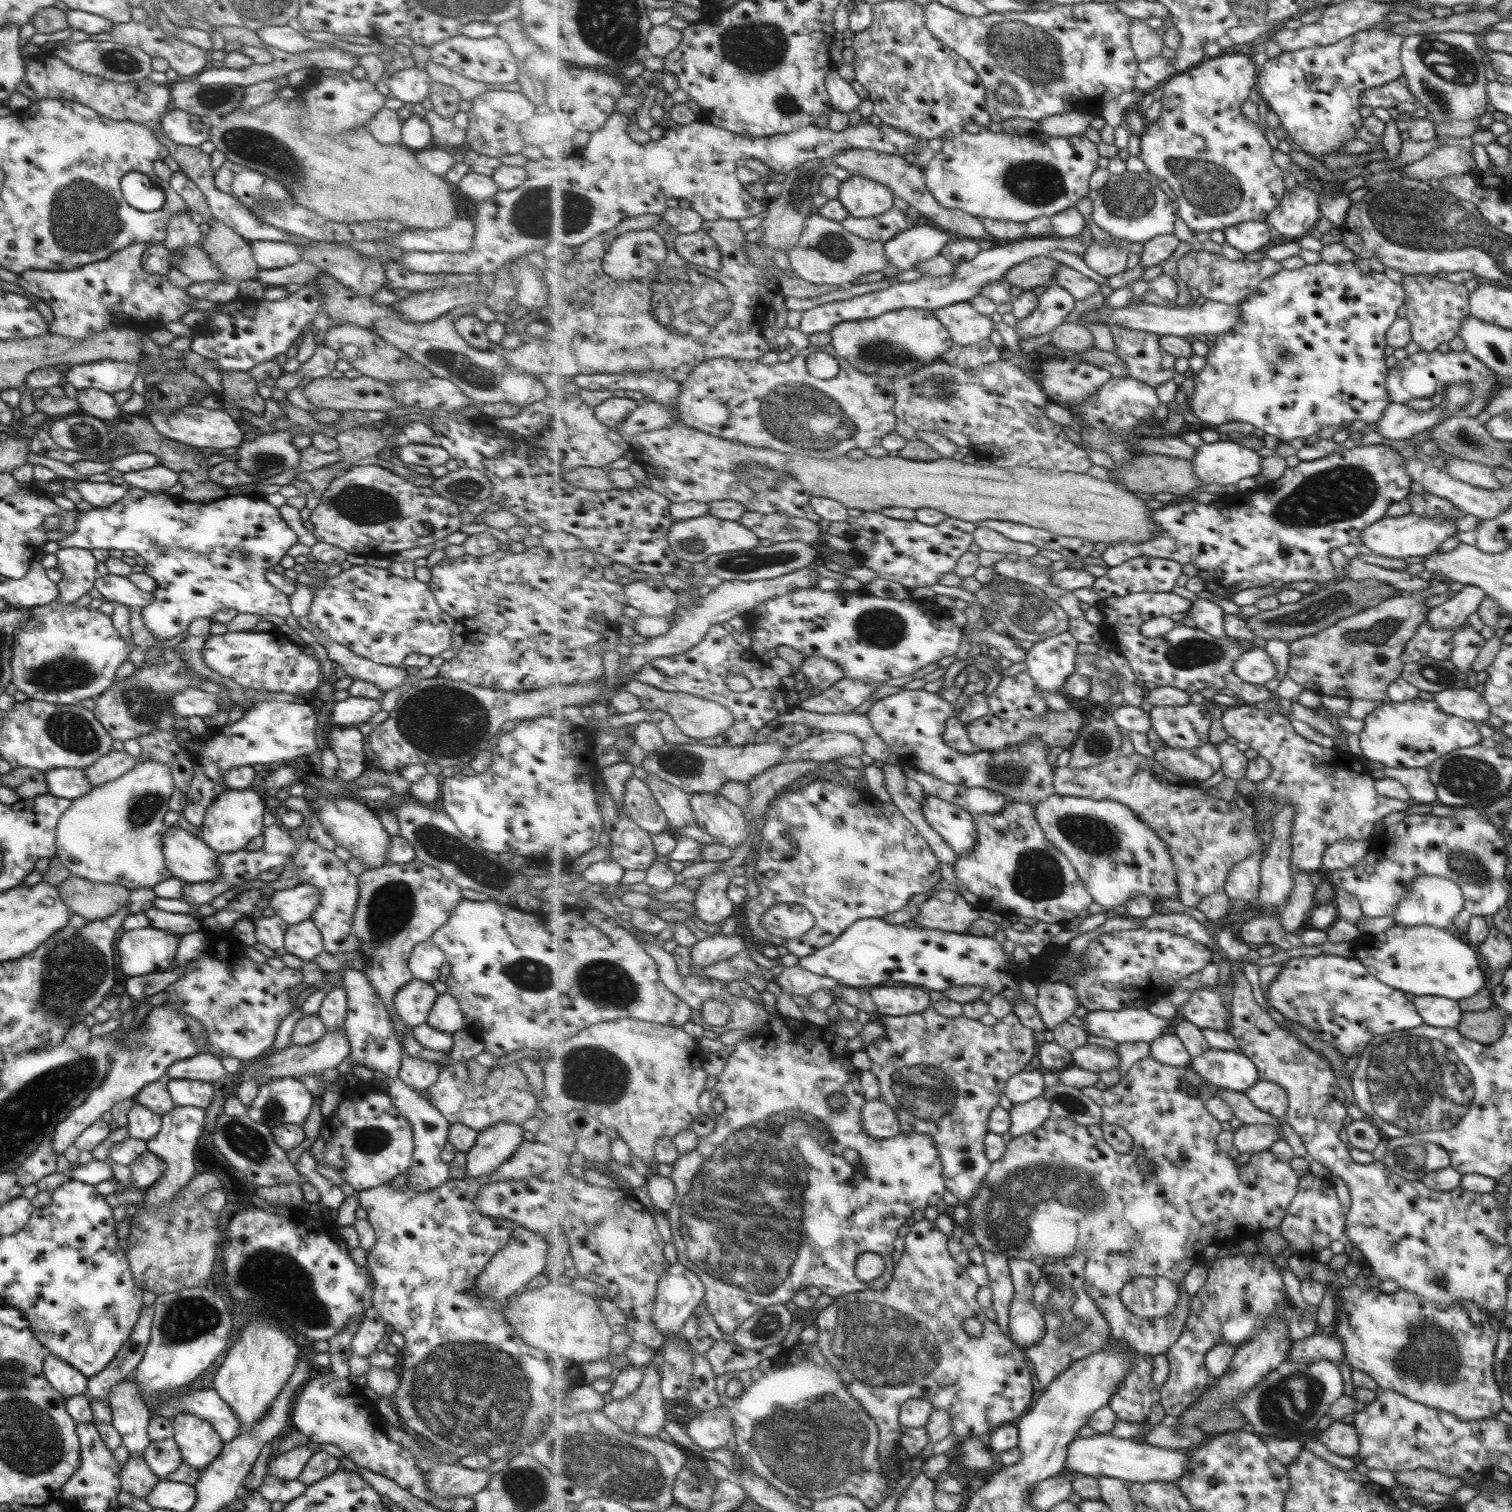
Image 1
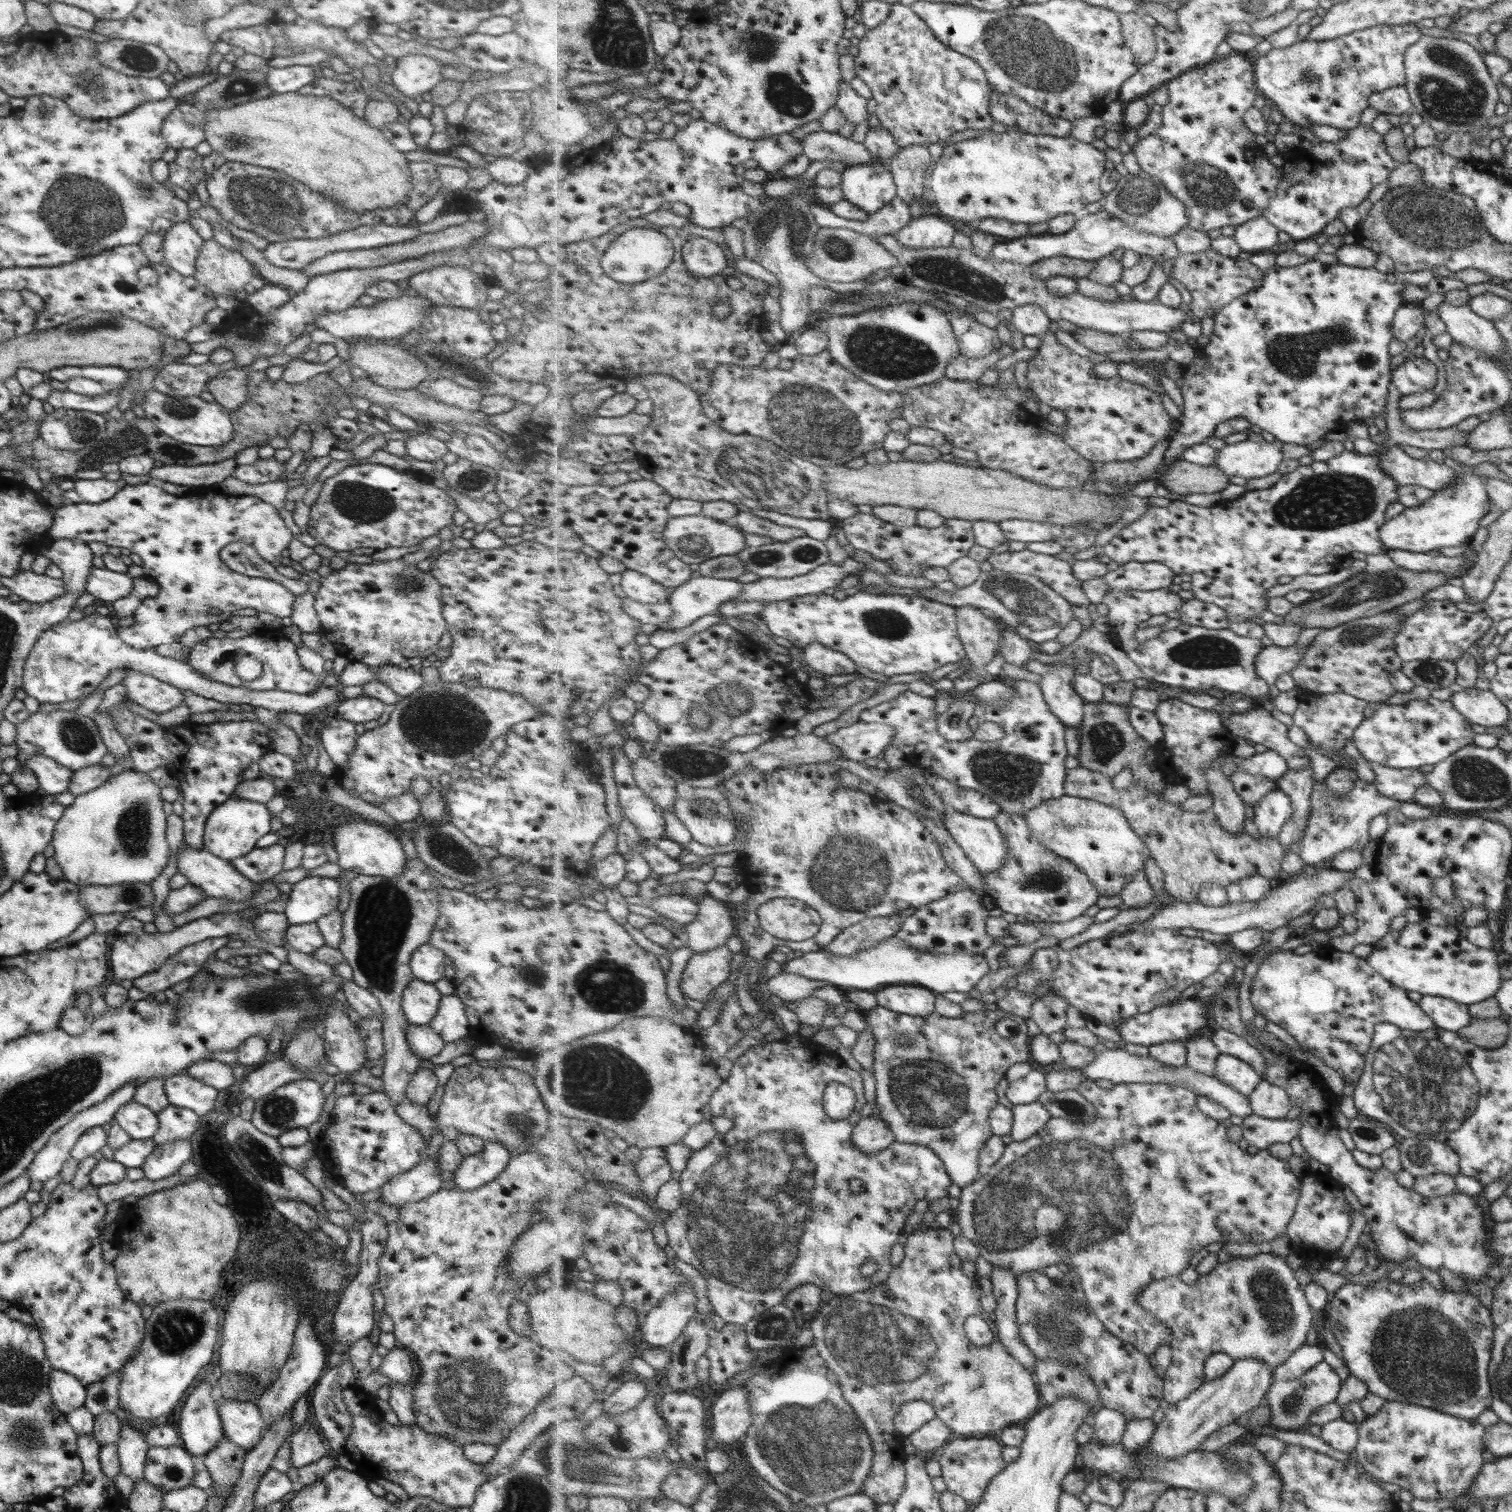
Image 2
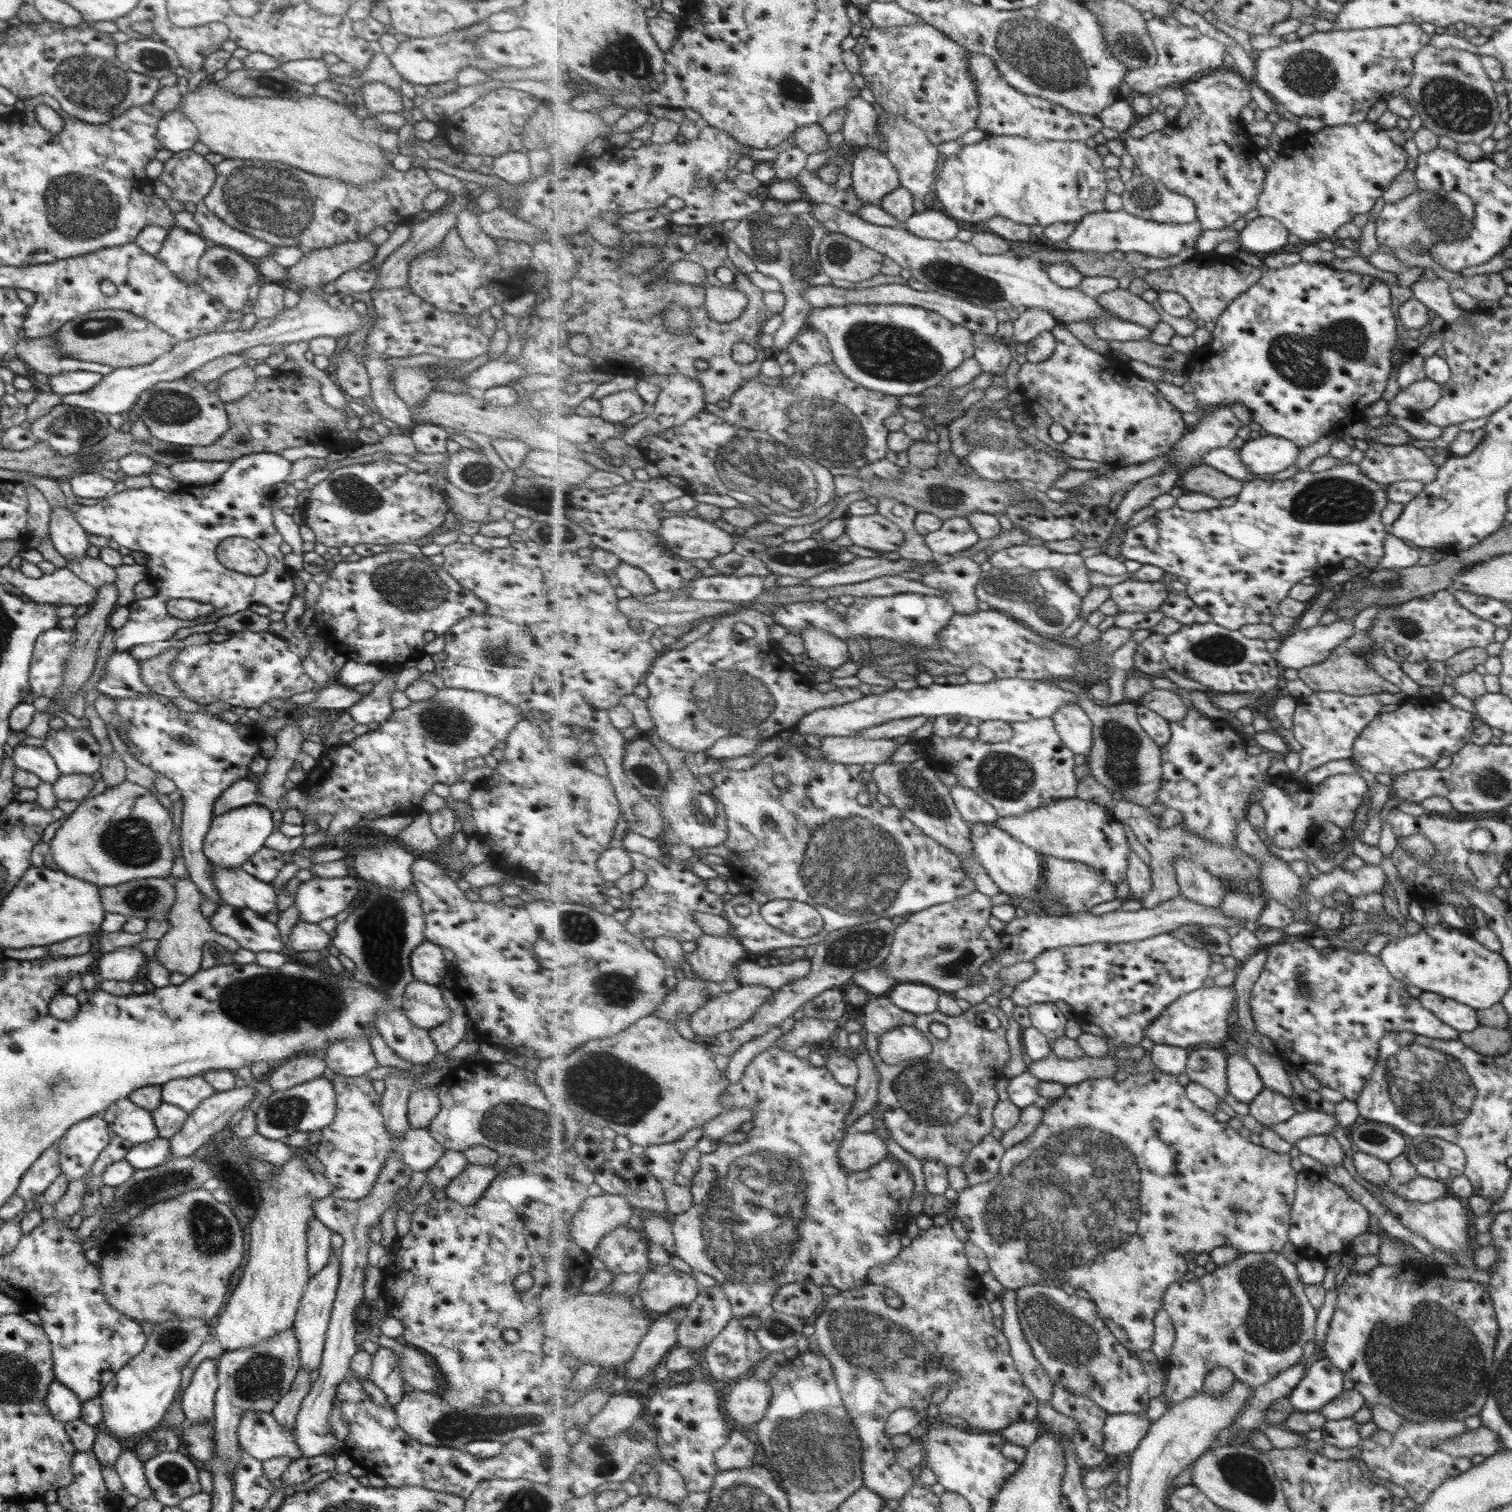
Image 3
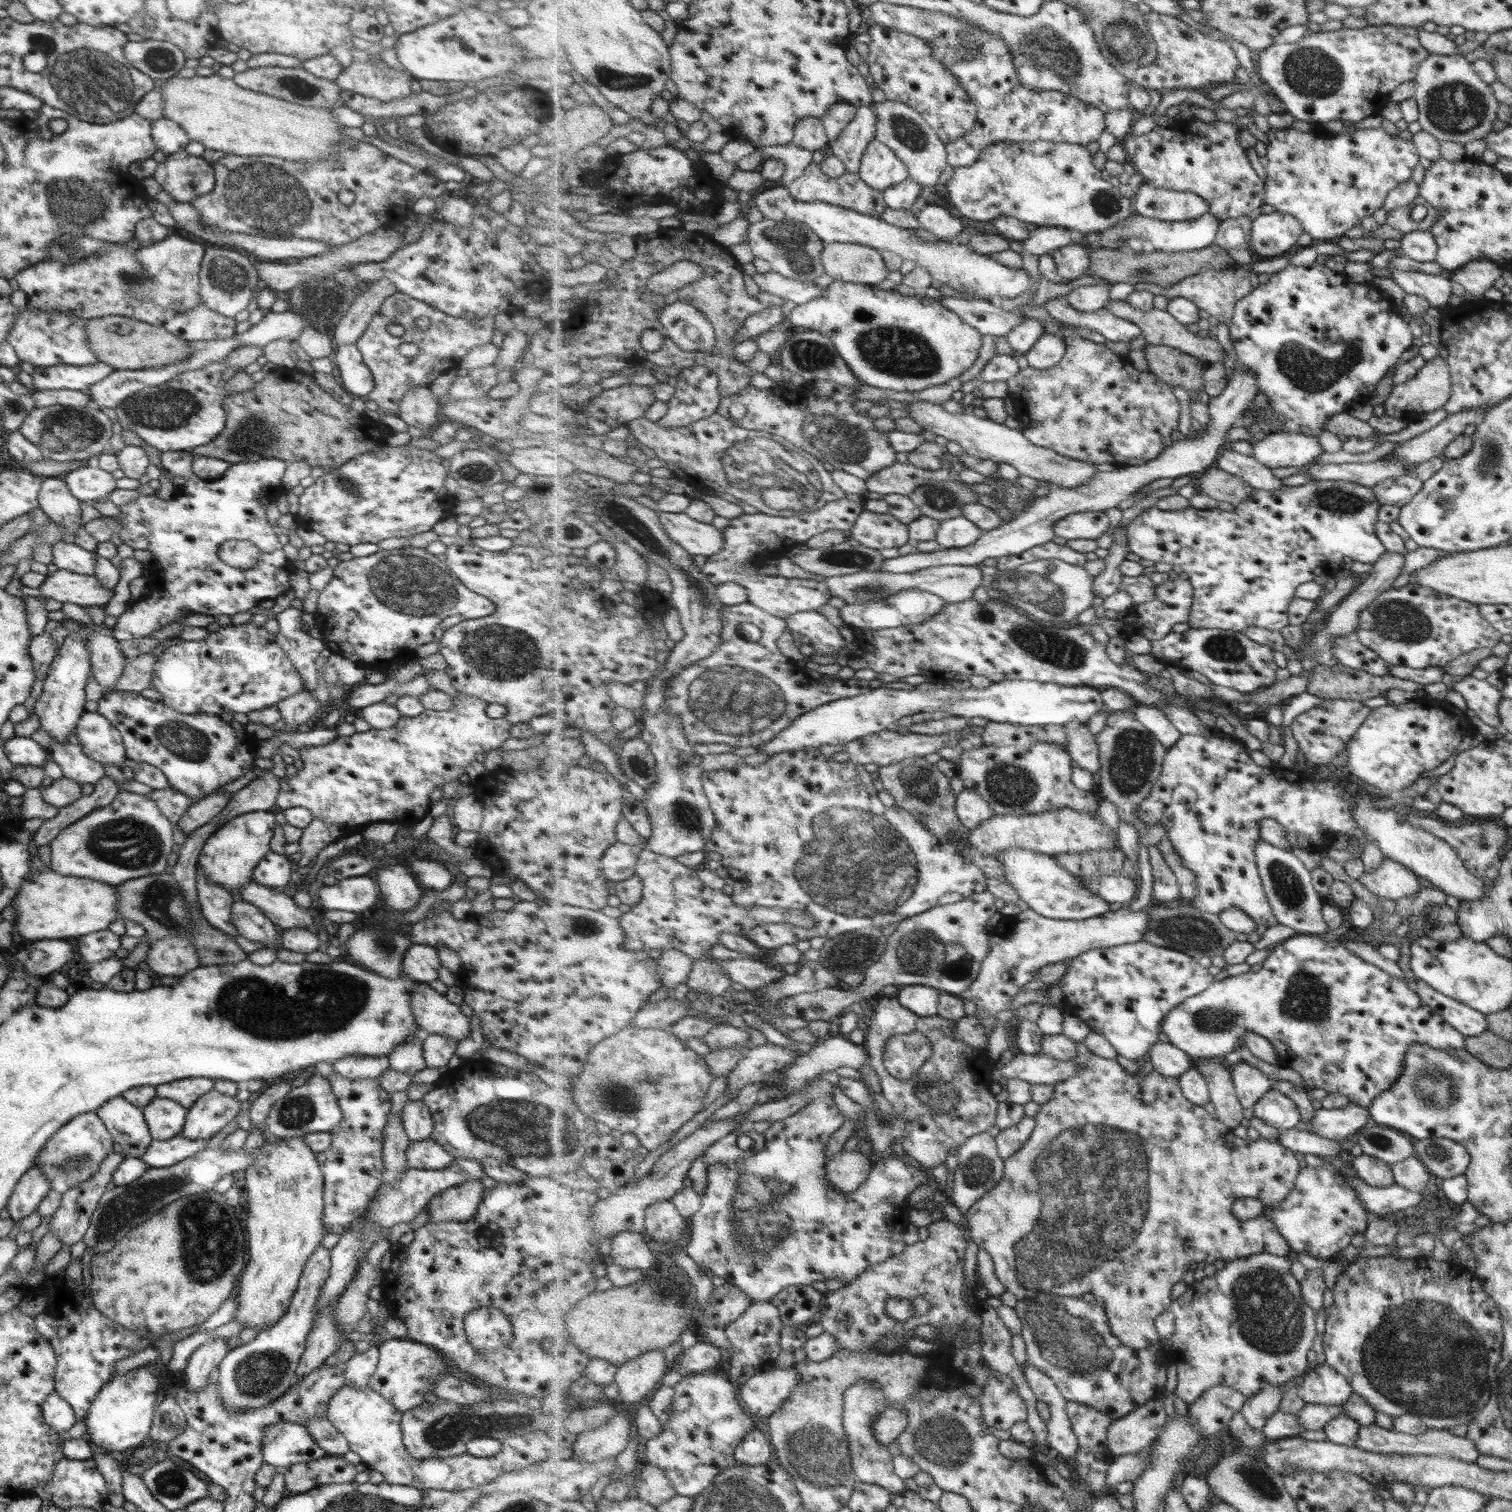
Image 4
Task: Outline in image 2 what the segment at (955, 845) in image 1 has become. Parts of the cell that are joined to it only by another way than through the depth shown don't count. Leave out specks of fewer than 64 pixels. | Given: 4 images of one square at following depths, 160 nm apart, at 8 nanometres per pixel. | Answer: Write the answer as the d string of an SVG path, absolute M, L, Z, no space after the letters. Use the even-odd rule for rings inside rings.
M950 805L945 808L944 825L969 860L983 875L999 873L1010 850L1006 836L995 820L963 814Z

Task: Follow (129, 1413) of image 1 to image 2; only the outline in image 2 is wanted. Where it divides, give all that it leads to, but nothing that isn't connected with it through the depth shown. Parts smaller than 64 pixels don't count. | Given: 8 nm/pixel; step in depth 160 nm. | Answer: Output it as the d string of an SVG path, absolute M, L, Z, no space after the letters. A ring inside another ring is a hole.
M123 1419L120 1423L119 1438L116 1442L116 1452L119 1462L119 1472L133 1483L143 1479L146 1452L148 1449L144 1436L136 1429L132 1429Z

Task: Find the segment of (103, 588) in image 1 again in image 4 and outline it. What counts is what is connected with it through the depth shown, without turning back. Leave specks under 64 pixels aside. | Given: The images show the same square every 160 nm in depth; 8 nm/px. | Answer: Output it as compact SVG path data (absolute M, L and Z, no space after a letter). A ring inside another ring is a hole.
M57 541L51 546L52 563L59 570L66 570L75 574L92 575L94 569L93 551L85 551L73 542Z

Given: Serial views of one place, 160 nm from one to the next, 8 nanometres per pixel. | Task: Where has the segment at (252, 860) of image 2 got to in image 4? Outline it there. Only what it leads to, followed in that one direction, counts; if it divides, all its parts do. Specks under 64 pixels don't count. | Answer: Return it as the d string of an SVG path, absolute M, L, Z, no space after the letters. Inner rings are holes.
M273 851L266 852L253 869L251 880L267 888L281 888L289 882L292 865L286 856L279 856Z

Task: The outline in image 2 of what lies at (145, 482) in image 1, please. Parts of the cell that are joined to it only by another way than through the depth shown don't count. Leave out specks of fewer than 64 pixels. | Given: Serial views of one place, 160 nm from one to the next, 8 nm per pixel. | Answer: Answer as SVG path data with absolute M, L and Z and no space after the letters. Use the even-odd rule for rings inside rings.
M228 458L221 462L198 464L197 466L181 465L155 465L149 472L150 482L171 482L177 486L186 486L189 489L197 486L209 486L217 484L227 477L231 477L233 469L237 466L234 458Z

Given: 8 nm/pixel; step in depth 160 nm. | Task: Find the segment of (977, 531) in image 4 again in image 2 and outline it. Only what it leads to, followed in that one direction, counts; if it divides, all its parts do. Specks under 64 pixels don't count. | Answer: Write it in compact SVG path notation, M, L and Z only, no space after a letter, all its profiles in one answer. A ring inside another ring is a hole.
M858 512L856 516L843 520L843 531L849 542L857 549L870 553L885 561L903 576L924 576L927 567L951 566L959 558L966 557L975 546L974 522L962 518L950 518L939 527L899 527L899 524L875 516L873 513Z

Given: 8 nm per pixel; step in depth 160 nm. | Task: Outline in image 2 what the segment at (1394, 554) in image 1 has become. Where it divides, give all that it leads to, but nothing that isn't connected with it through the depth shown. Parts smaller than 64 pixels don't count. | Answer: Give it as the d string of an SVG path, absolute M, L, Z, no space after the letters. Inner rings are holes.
M1464 471L1456 473L1453 485L1447 485L1434 492L1431 498L1416 507L1404 507L1401 514L1389 517L1379 527L1378 535L1383 546L1389 550L1425 553L1444 546L1468 544L1478 528L1477 523L1488 512L1483 475Z

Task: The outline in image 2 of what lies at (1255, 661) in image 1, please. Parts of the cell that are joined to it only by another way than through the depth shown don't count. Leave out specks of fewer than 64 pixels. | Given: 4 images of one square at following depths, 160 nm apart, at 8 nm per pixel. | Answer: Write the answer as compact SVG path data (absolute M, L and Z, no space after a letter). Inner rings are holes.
M1313 642L1306 647L1299 647L1295 644L1290 647L1276 645L1264 647L1255 663L1258 675L1267 682L1275 684L1281 674L1291 673L1296 666L1299 666L1309 647L1313 648L1311 643Z

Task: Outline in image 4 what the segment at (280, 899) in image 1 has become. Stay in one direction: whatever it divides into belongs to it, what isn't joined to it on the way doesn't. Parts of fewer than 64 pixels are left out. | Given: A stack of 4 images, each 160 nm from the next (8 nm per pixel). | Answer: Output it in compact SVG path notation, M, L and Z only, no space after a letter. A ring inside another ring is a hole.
M368 874L345 878L331 886L324 885L317 891L315 900L325 910L345 910L357 914L371 908L377 900L377 894L377 883Z

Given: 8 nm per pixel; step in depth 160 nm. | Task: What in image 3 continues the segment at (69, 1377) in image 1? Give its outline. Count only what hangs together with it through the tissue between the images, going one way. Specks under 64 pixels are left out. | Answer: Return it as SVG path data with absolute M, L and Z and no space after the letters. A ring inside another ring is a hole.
M55 1380L49 1383L45 1404L49 1414L59 1423L65 1424L80 1418L81 1402L66 1386Z

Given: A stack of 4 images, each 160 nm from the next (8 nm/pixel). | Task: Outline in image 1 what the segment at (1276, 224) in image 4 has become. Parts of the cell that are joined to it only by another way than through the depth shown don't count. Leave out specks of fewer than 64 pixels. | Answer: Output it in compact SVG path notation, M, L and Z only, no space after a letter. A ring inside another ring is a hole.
M1261 221L1242 222L1226 228L1223 233L1229 246L1243 254L1266 251L1273 240L1267 224Z

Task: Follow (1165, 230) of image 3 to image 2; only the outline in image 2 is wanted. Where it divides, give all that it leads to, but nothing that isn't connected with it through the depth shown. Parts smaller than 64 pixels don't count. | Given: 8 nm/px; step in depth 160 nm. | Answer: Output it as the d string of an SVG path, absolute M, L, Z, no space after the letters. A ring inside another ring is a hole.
M1100 209L1096 213L1083 213L1077 216L1076 226L1065 234L1045 234L1027 235L1019 239L1013 239L1011 242L999 242L993 249L993 257L989 262L1013 262L1023 264L1023 266L1033 266L1037 262L1053 256L1069 256L1081 260L1097 261L1103 257L1109 257L1115 250L1131 250L1140 256L1147 255L1153 257L1157 264L1151 272L1149 279L1138 287L1131 288L1130 296L1140 302L1154 302L1159 300L1159 293L1165 283L1167 283L1167 274L1163 268L1163 262L1169 259L1176 259L1180 256L1173 238L1163 238L1157 234L1140 233L1134 231L1127 223L1120 220L1119 217L1109 215L1105 209Z

